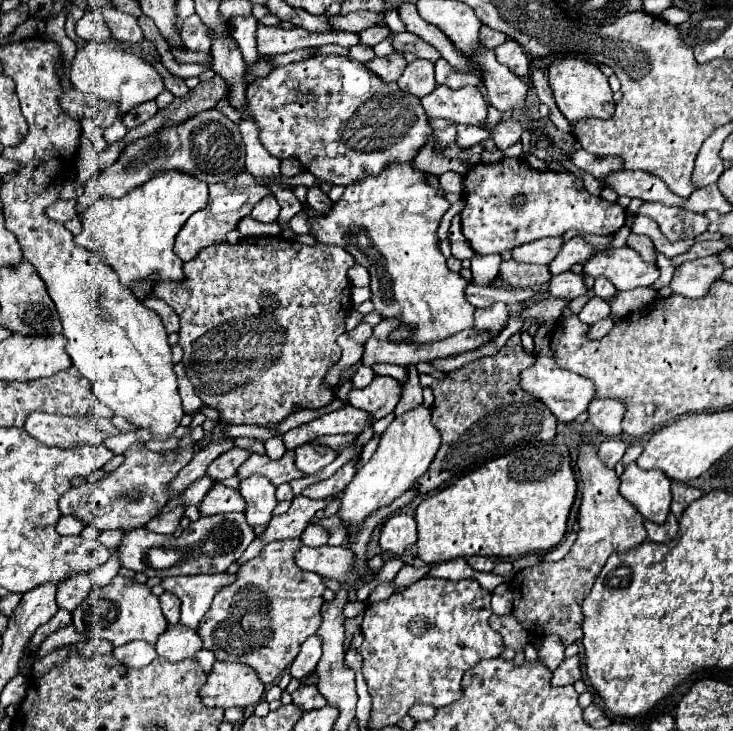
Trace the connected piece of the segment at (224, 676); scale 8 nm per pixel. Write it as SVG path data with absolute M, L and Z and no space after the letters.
M215 662L205 686L201 688L201 700L209 708L249 708L257 706L265 692L263 682L255 670L247 664Z

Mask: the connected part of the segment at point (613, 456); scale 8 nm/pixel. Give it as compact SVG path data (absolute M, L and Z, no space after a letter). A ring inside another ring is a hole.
M605 440L601 446L599 446L599 458L603 460L603 464L607 468L613 468L625 454L627 450L627 444L621 442L621 440Z

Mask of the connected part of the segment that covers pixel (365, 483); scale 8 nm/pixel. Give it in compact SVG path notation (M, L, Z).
M417 406L401 416L397 416L387 430L381 434L379 446L371 460L355 474L351 484L341 492L339 512L337 516L347 528L359 528L365 518L369 518L375 510L389 506L395 498L411 488L411 484L425 474L435 452L439 448L439 432L431 424L431 412L427 406Z

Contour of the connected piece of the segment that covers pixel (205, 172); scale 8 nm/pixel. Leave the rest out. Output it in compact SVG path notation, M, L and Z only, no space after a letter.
M215 108L205 110L181 124L165 124L157 132L143 136L141 140L133 140L133 144L127 144L125 152L121 152L121 156L109 168L105 168L93 180L89 180L89 184L85 186L85 194L77 198L79 212L83 212L95 200L105 196L121 198L129 194L133 188L139 188L139 184L145 184L157 174L169 170L195 176L205 184L217 184L227 182L231 176L235 176L243 168L243 164L245 144L241 140L239 126Z

